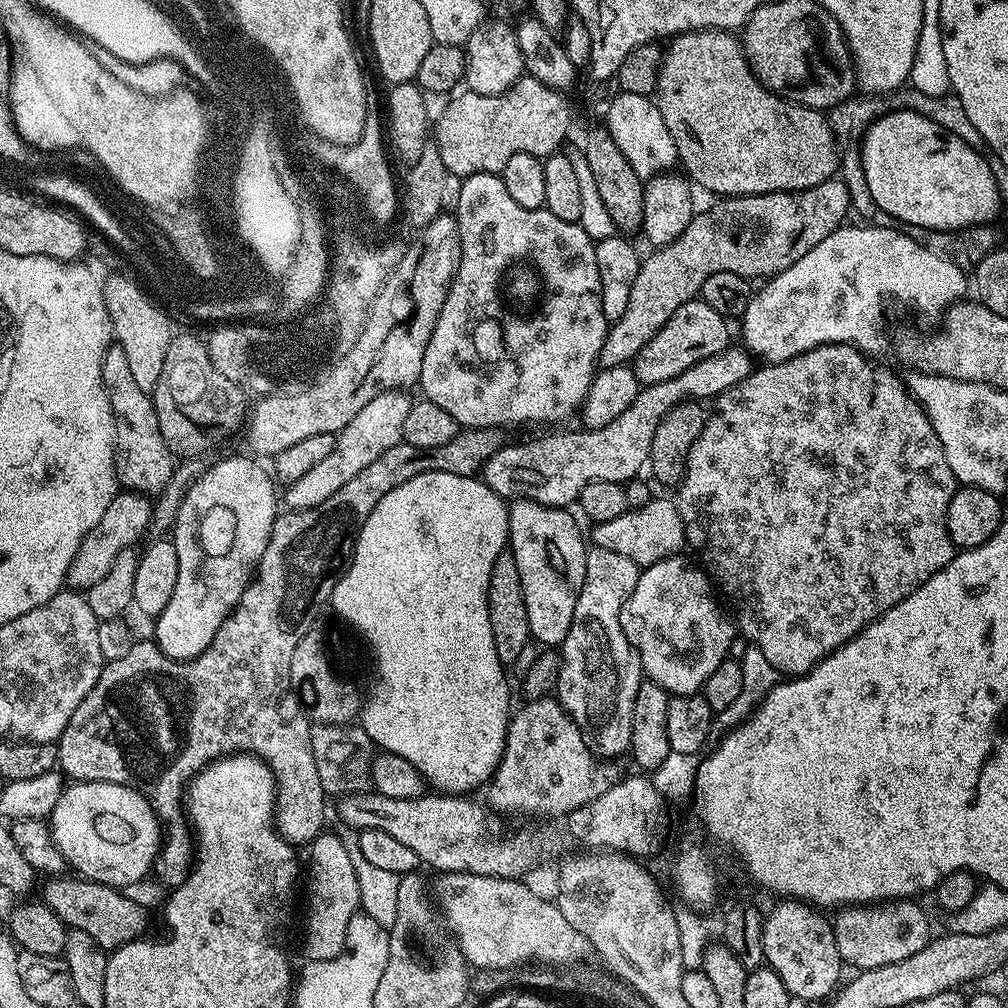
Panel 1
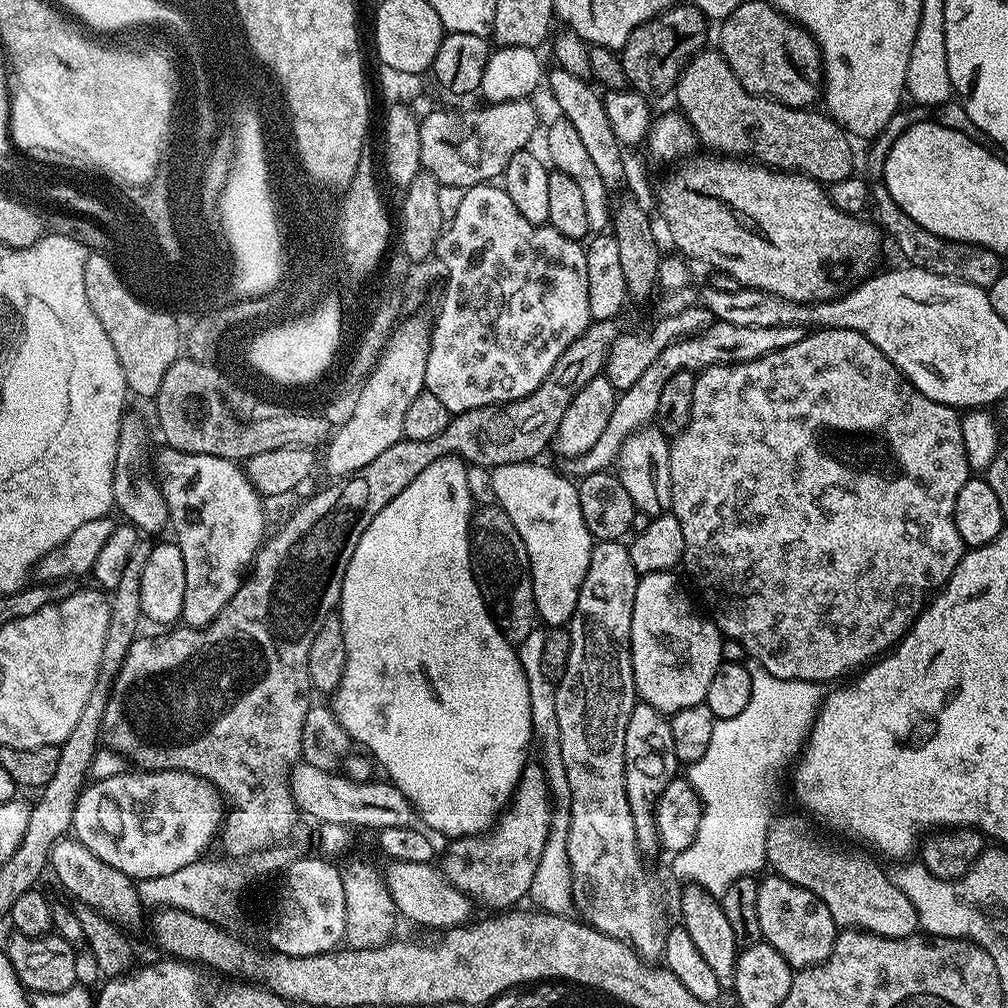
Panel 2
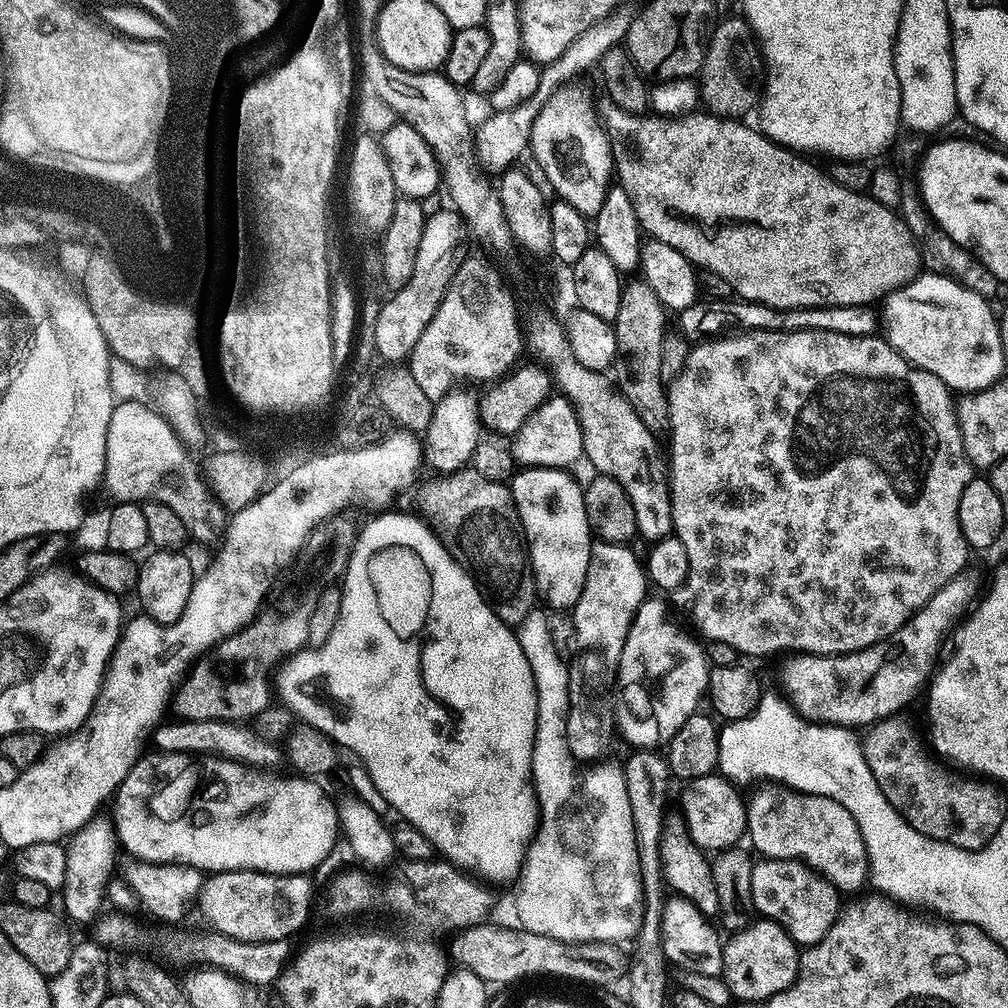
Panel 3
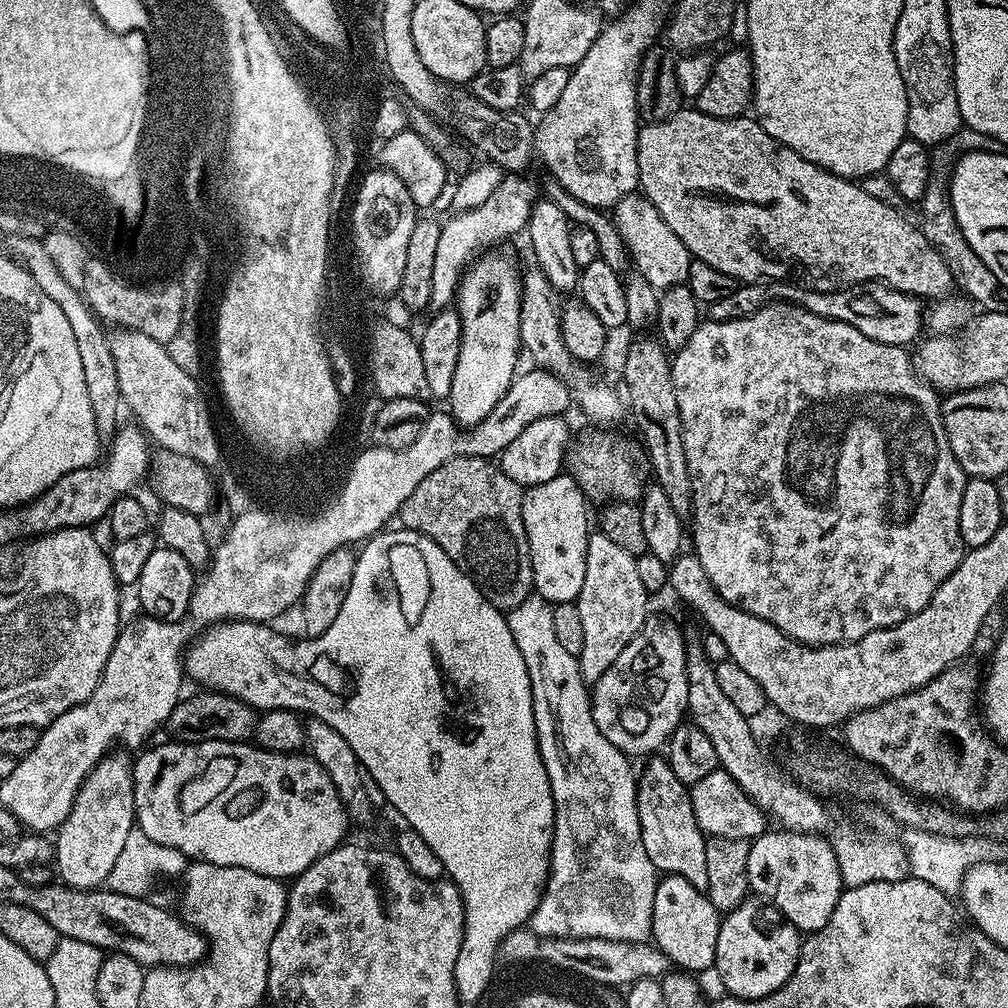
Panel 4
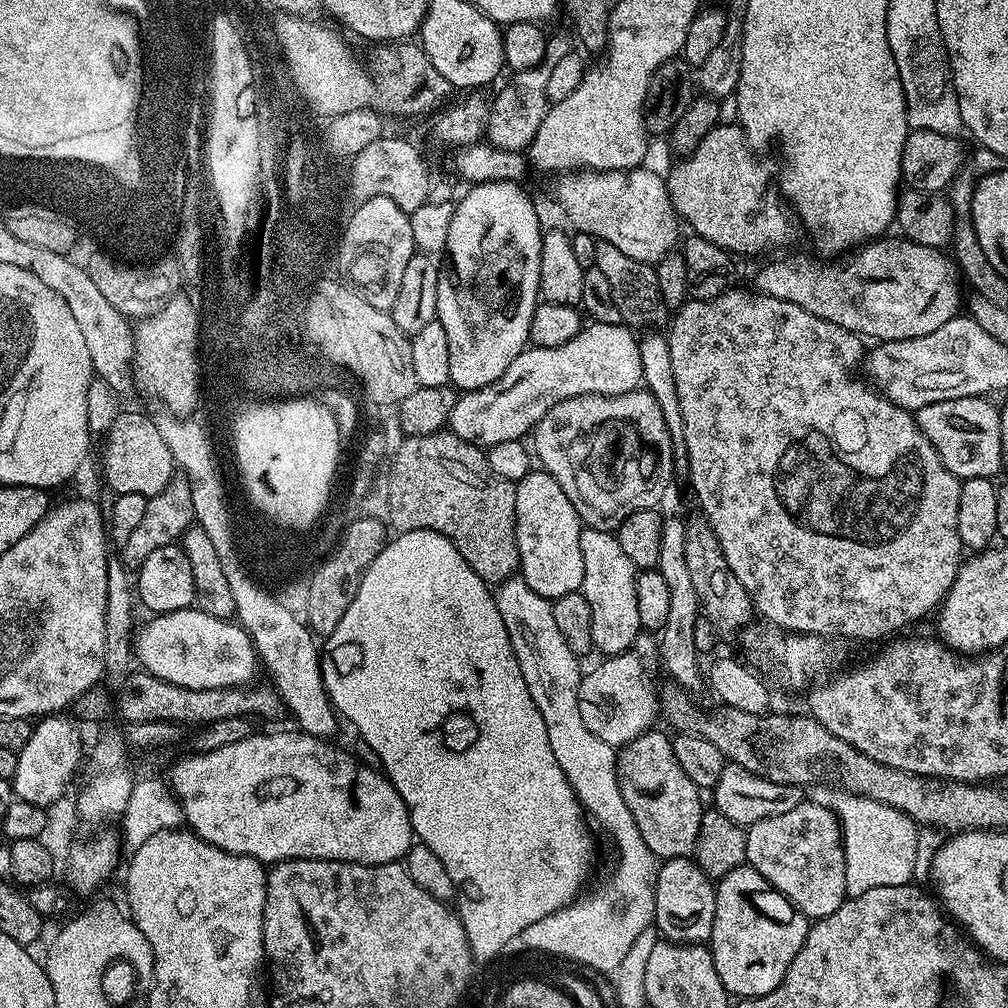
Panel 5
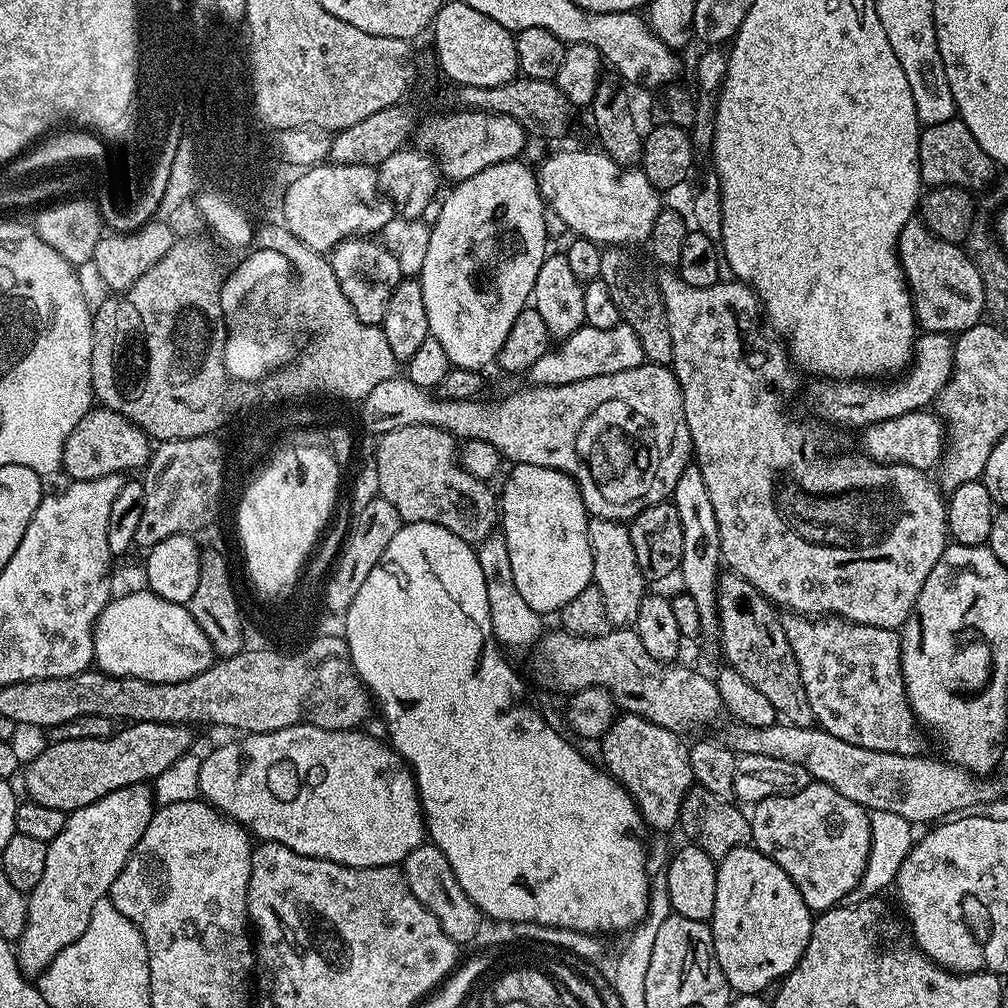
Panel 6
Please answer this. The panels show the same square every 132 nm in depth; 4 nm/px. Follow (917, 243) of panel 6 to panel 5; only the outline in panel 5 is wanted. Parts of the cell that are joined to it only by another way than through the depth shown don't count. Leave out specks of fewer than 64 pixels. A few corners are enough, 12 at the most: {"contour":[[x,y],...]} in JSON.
{"contour":[[905,238],[844,265],[784,256],[755,291],[876,342],[961,315],[941,249]]}

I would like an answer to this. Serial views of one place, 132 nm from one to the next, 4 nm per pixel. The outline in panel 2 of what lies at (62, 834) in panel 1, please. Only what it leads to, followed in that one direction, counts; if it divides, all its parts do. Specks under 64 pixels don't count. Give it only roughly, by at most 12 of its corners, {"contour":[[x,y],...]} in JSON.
{"contour":[[189,772],[89,783],[71,831],[139,882],[217,839],[224,797]]}

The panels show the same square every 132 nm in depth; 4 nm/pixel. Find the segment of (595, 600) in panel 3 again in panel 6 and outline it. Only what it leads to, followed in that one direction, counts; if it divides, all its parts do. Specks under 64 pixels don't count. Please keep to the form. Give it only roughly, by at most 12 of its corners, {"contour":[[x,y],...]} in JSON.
{"contour":[[589,519],[609,625],[635,625],[646,581],[628,524]]}

